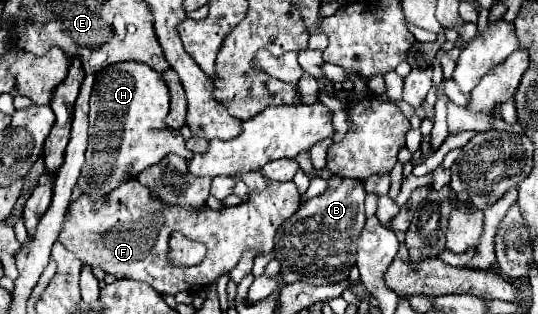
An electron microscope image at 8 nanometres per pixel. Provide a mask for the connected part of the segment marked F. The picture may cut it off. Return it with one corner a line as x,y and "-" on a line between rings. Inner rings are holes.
131,179
121,183
103,201
95,201
89,195
81,195
73,201
57,241
83,263
101,267
115,279
145,281
161,295
197,291
209,287
223,273
229,273
245,249
257,247
263,253
271,251
277,229
297,211
299,197
293,181
267,181
263,191
251,193
249,203
227,207
223,211
205,207
195,213
183,207
163,205
159,199
151,197
147,187
-
173,231
181,231
187,239
201,239
201,243
207,245
207,255
199,265
177,267
169,263
169,235

